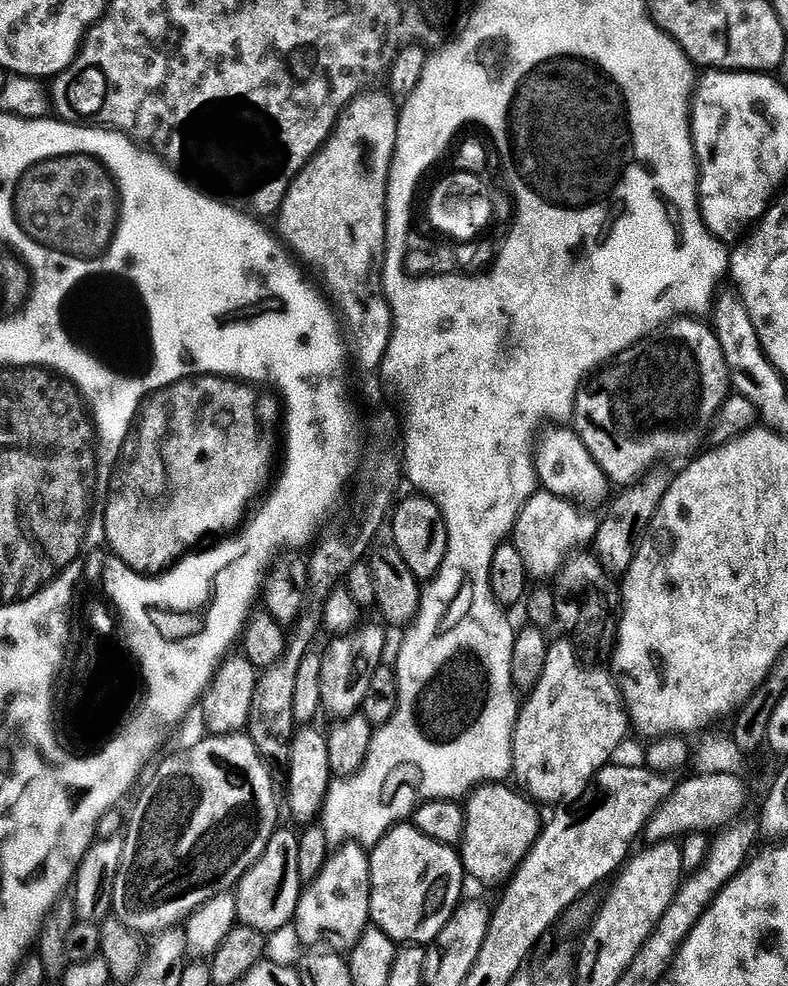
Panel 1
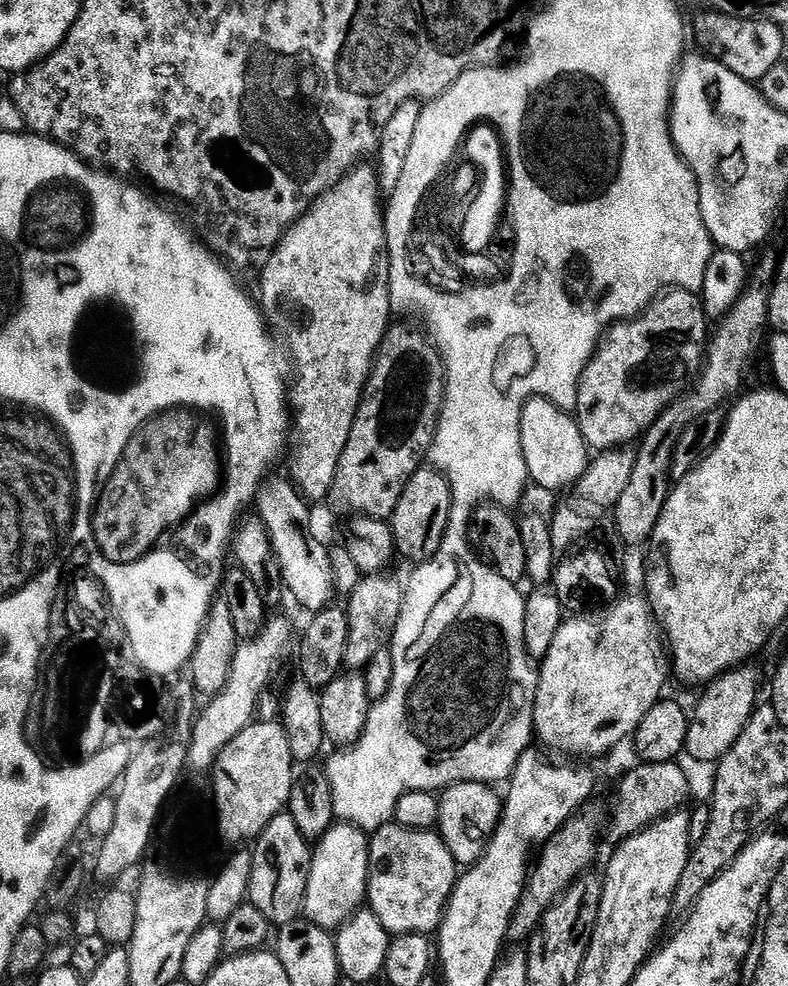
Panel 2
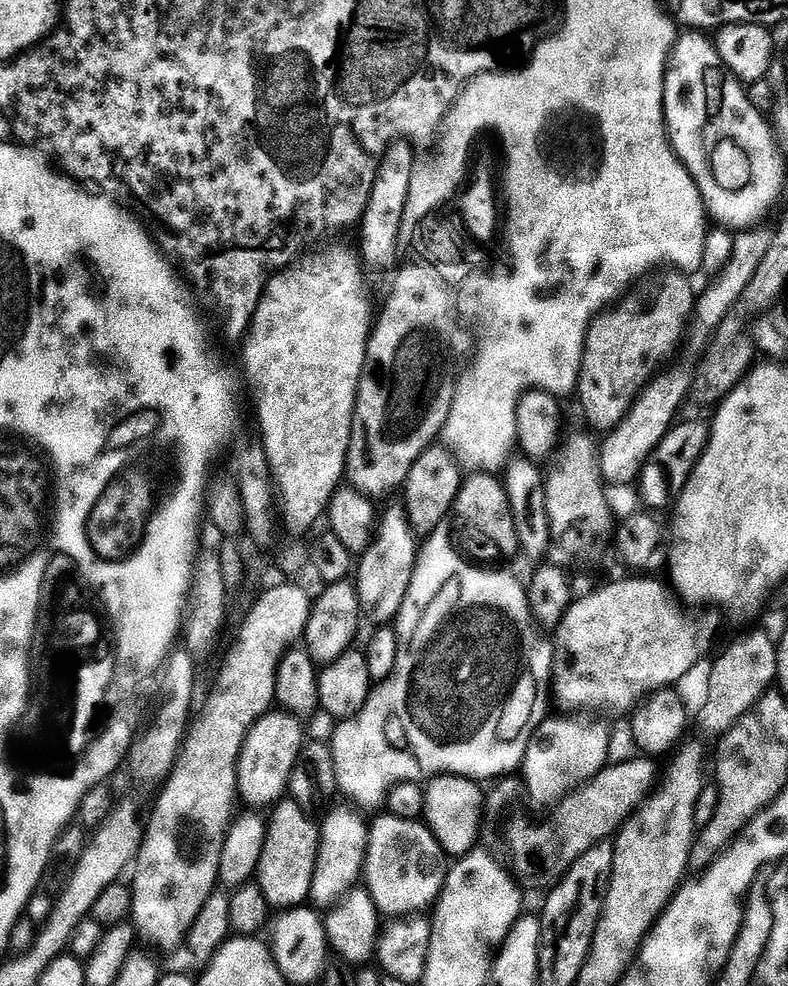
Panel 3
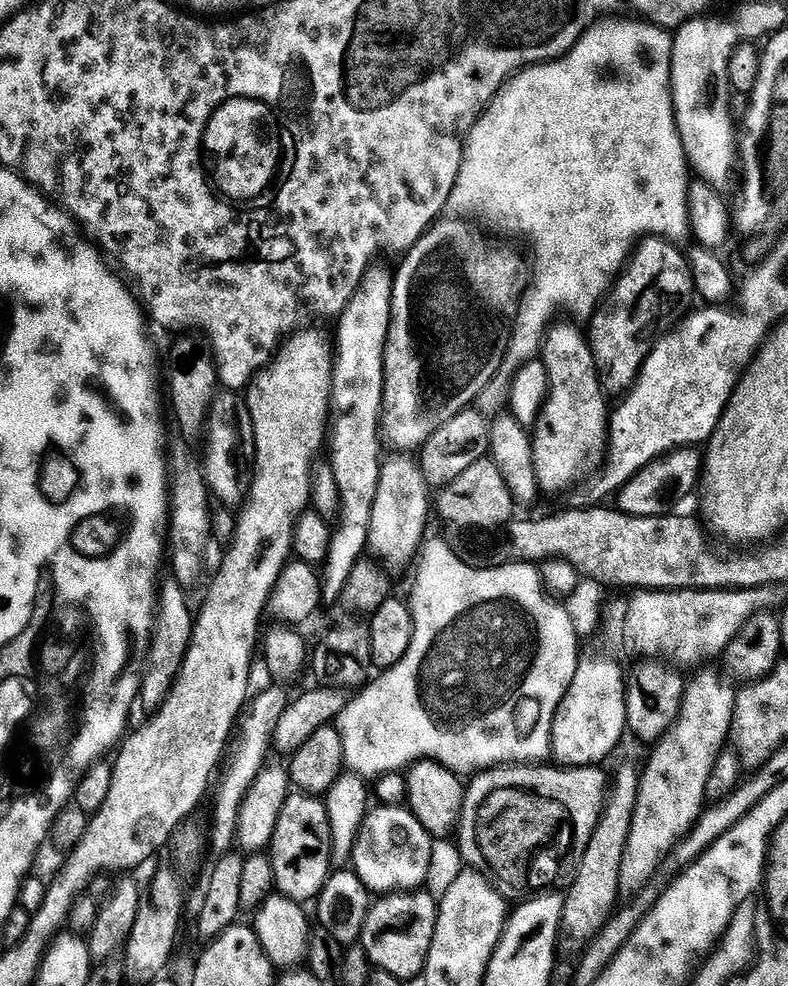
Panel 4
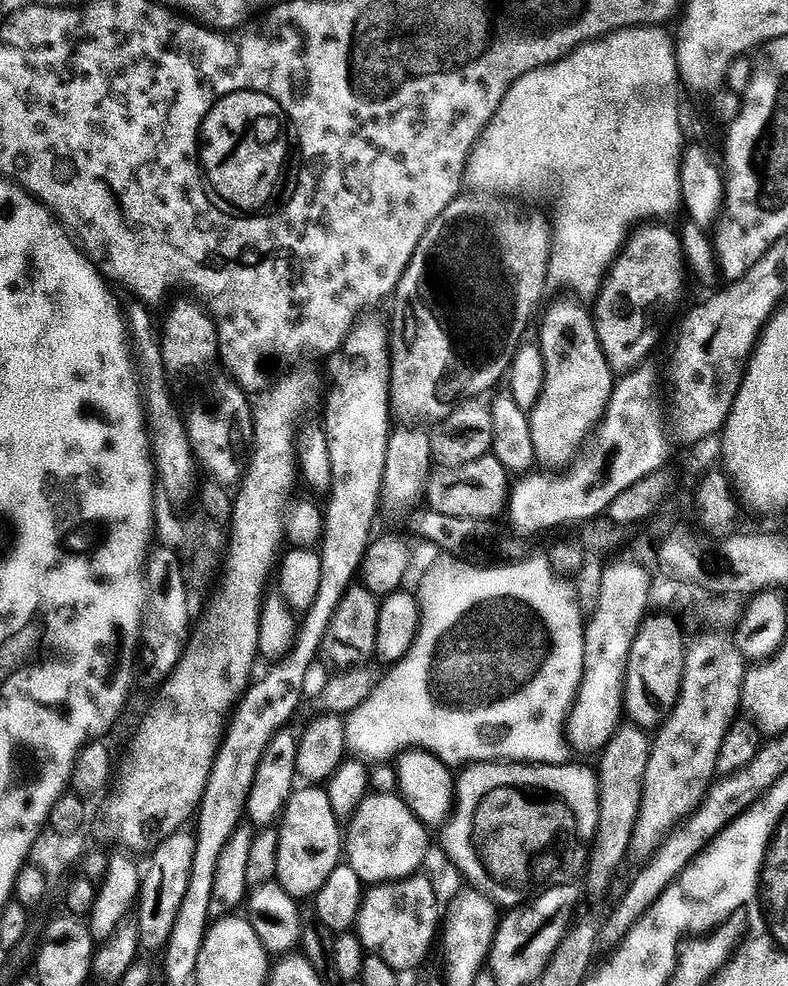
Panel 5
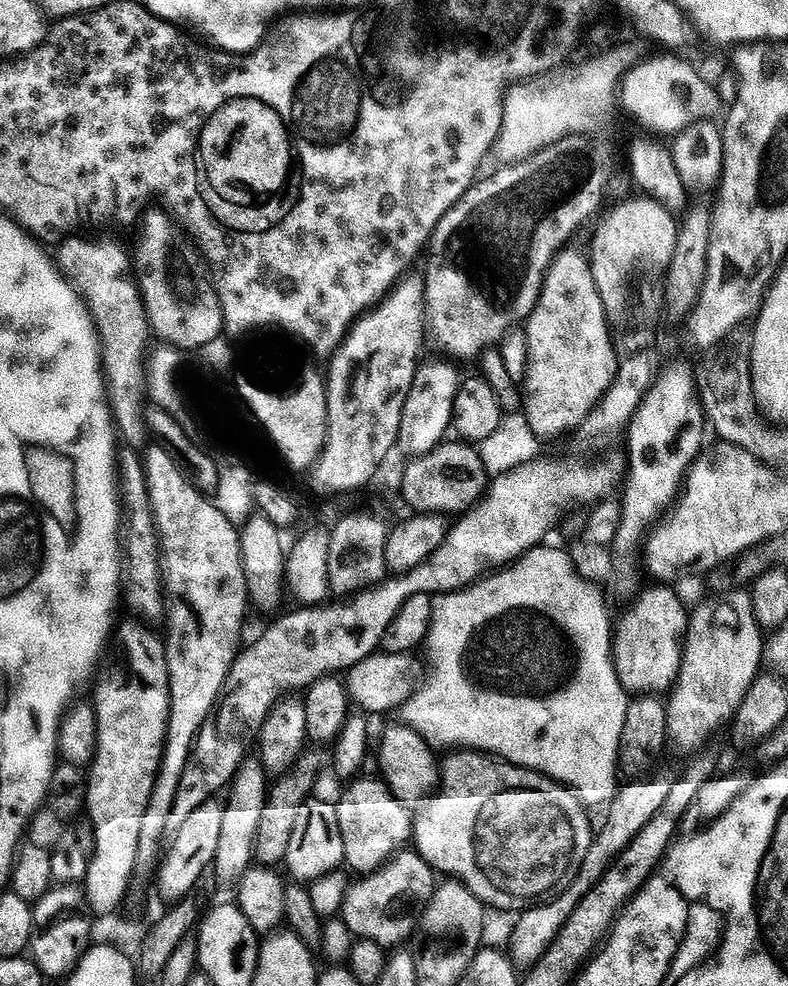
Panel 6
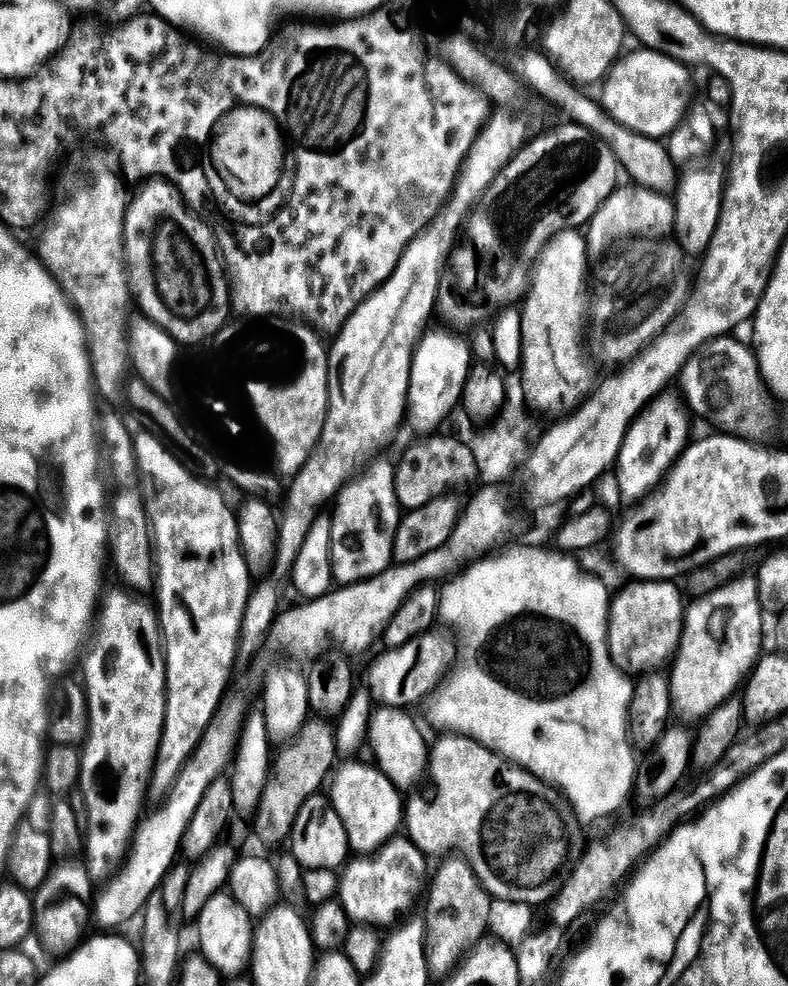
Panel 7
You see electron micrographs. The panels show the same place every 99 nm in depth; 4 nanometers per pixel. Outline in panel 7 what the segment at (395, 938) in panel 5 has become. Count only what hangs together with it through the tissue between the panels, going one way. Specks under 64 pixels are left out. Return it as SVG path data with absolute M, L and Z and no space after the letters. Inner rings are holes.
M397 834L376 852L353 859L339 873L338 901L350 921L356 924L395 925L411 913L408 911L415 904L420 890L423 886L425 889L424 871L428 868L427 863L429 861L417 844L408 839L407 835Z

